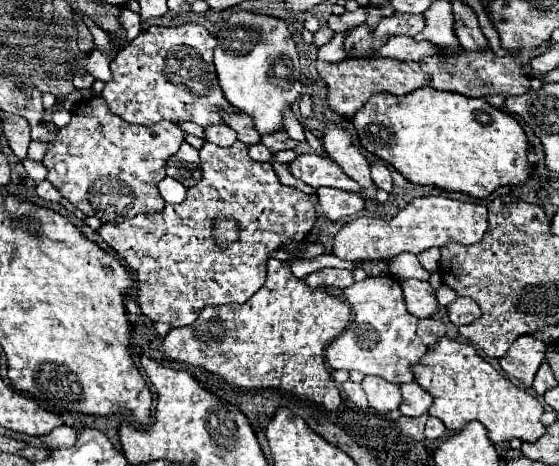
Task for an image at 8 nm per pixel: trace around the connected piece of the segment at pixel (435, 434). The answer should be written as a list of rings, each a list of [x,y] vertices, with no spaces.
[[[428,417],[428,423],[426,423],[426,439],[438,439],[440,435],[444,435],[446,427],[444,423],[440,423],[436,417]]]

